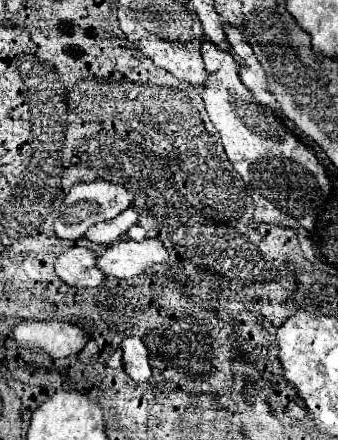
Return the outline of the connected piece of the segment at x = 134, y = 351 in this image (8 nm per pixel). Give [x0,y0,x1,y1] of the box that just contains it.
[122,337,152,383]

